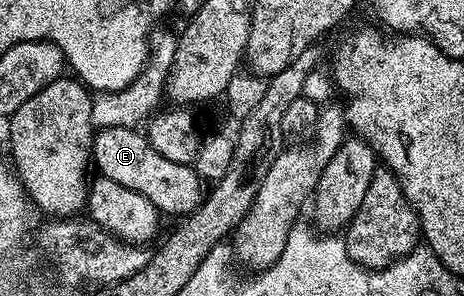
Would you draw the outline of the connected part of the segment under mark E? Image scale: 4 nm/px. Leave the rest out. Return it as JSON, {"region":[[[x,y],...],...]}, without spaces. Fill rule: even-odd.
{"region":[[[100,128],[94,133],[91,142],[91,159],[98,175],[121,182],[128,190],[137,190],[153,202],[161,214],[169,212],[174,218],[182,218],[194,212],[205,199],[205,184],[194,167],[181,162],[169,162],[161,158],[157,150],[147,141],[142,131],[134,128]]]}

